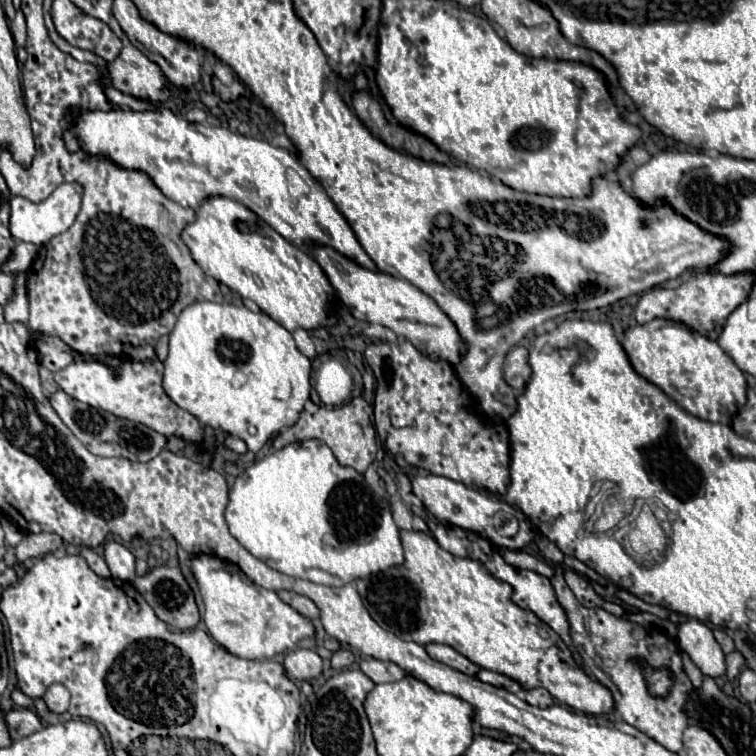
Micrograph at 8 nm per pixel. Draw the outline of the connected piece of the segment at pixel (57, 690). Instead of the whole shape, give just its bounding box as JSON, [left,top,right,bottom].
[44,684,70,714]

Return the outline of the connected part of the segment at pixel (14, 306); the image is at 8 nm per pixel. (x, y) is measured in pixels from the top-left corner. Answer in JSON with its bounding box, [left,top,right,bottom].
[4,272,28,322]

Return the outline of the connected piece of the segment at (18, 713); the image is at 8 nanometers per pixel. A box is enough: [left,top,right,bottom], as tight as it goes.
[6,710,44,740]

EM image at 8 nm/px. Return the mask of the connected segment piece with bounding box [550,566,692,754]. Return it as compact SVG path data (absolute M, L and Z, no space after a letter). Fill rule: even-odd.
M554 568L554 576L550 578L552 588L556 592L558 604L562 604L566 618L570 620L570 638L576 652L586 660L586 668L594 678L598 678L604 686L610 688L616 700L616 712L622 720L640 732L646 732L654 742L662 744L666 750L680 754L682 752L682 732L688 726L688 718L684 714L686 696L692 690L690 678L682 668L680 648L668 636L648 630L640 624L634 624L624 618L616 618L604 608L584 608L566 586L562 568ZM642 664L654 668L670 668L670 678L674 680L670 688L670 696L658 698L648 692L646 678L642 674Z

